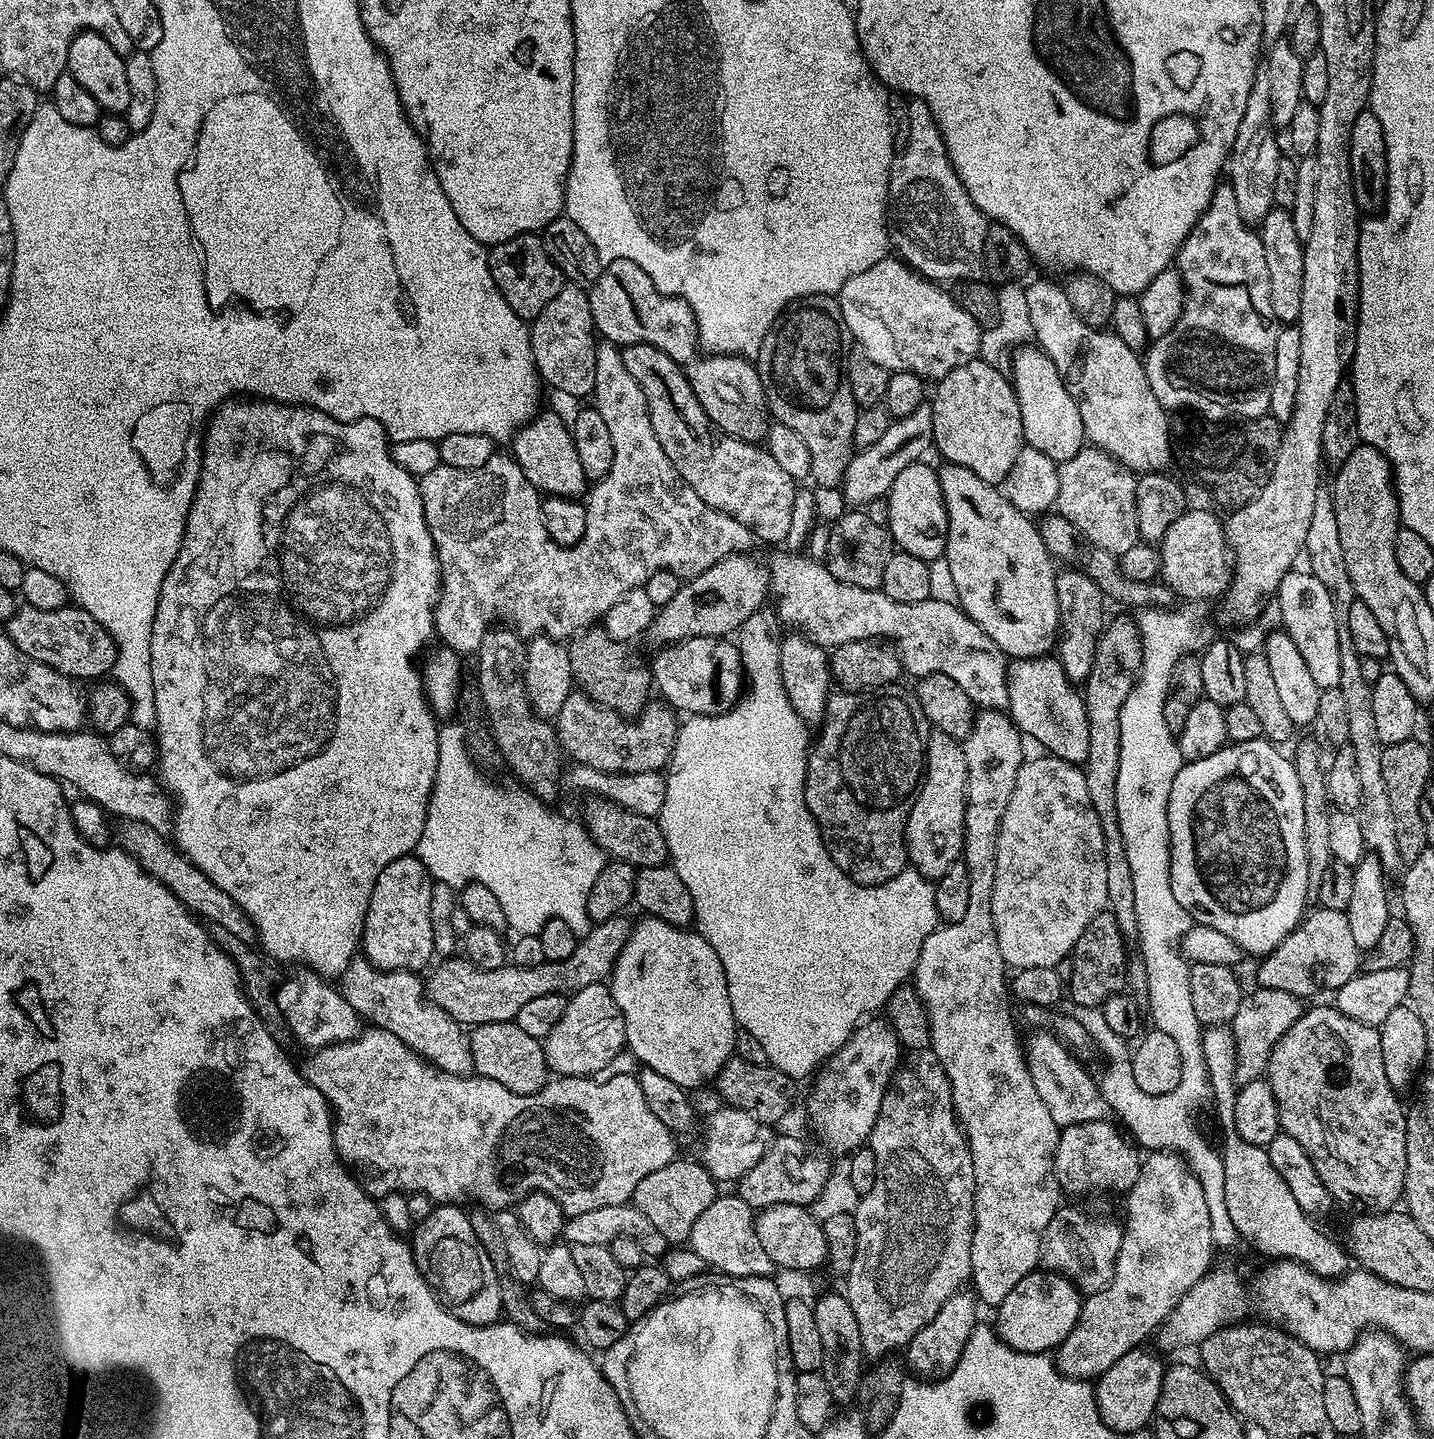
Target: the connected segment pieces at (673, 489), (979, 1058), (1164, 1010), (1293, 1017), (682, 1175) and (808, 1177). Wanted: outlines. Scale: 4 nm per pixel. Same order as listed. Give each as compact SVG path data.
M600 342L596 345L596 365L594 366L594 406L598 414L606 421L606 427L610 429L610 442L614 442L614 462L612 468L606 473L603 480L597 480L587 489L586 492L586 534L572 548L564 548L550 534L546 534L546 526L542 526L542 510L540 509L541 497L536 488L526 482L526 474L517 466L516 461L508 454L497 454L486 462L486 466L475 468L474 470L458 470L454 466L440 464L430 474L419 477L418 483L420 493L422 494L422 510L426 518L426 526L430 530L430 538L434 538L434 550L440 563L440 595L436 598L434 615L436 617L435 635L440 636L445 645L453 648L454 651L461 654L475 653L480 647L482 638L488 633L488 629L497 623L496 620L501 616L501 621L507 622L511 627L520 633L521 637L531 638L541 634L551 636L552 639L563 641L565 638L571 638L577 632L584 631L585 628L593 627L606 613L626 590L634 590L641 587L651 576L660 568L669 568L681 578L691 578L704 572L714 562L722 558L731 556L733 552L748 552L751 544L754 544L752 532L742 522L730 518L726 513L719 512L716 508L711 508L706 501L698 498L690 485L685 482L678 474L678 470L666 458L666 450L658 442L654 434L654 426L650 426L650 414L646 406L646 394L642 394L642 386L629 372L626 371L626 365L622 362L622 351L617 345L607 342Z
M984 710L976 716L970 734L962 742L966 754L966 774L968 775L968 786L964 789L968 805L966 806L966 818L964 819L962 862L966 866L966 874L970 874L970 902L966 905L966 914L963 918L958 918L958 922L953 924L945 923L943 926L937 927L936 931L926 938L926 942L922 942L922 950L914 973L914 987L924 1004L930 1022L930 1030L932 1031L930 1050L942 1062L942 1066L946 1070L948 1081L952 1087L952 1105L956 1111L956 1118L960 1121L961 1128L964 1129L964 1136L968 1139L968 1149L972 1155L974 1186L976 1189L974 1190L974 1234L972 1235L972 1249L970 1250L970 1262L972 1263L970 1284L978 1297L979 1303L981 1305L989 1304L989 1306L1000 1304L1002 1298L1006 1298L1006 1294L1010 1294L1014 1290L1014 1286L1018 1286L1018 1282L1022 1282L1022 1278L1026 1278L1026 1274L1037 1271L1042 1260L1044 1232L1050 1226L1050 1218L1054 1218L1057 1208L1061 1207L1062 1204L1060 1184L1054 1174L1054 1154L1056 1153L1056 1143L1060 1137L1060 1129L1057 1128L1054 1118L1050 1118L1050 1110L1046 1110L1046 1102L1042 1102L1042 1098L1038 1098L1038 1090L1034 1090L1034 1082L1030 1078L1028 1061L1024 1058L1021 1045L1019 1043L1016 1045L1016 1024L1012 1021L1011 1010L1008 1009L1010 984L1006 976L1004 980L1006 965L1002 958L1002 950L998 946L998 934L994 930L994 918L992 917L994 870L996 869L996 835L1000 832L1002 814L1006 814L1006 802L1010 802L1010 794L1014 790L1014 778L1018 774L1020 765L1026 759L1026 753L1024 753L1020 741L1022 741L1021 732L1012 723L1012 719L1008 714L1000 710Z
M1206 600L1181 601L1178 605L1167 608L1139 609L1134 623L1140 632L1142 641L1142 663L1138 679L1132 685L1132 693L1120 711L1120 757L1118 758L1118 776L1114 786L1114 802L1118 808L1118 830L1122 832L1122 846L1126 848L1126 862L1130 862L1130 882L1134 882L1134 918L1138 918L1136 940L1140 948L1139 955L1144 957L1148 999L1146 1008L1152 1011L1151 1027L1165 1034L1170 1034L1178 1044L1181 1054L1182 1074L1180 1098L1188 1098L1188 1104L1182 1104L1180 1112L1194 1112L1199 1109L1200 1100L1207 1101L1210 1096L1206 1066L1203 1062L1202 1025L1194 1014L1190 999L1190 964L1178 951L1184 935L1192 929L1192 915L1174 898L1170 886L1170 862L1172 861L1172 843L1170 842L1170 822L1168 821L1168 795L1174 786L1174 778L1185 763L1176 744L1176 736L1164 717L1164 703L1169 694L1168 676L1172 666L1184 656L1203 652L1217 639L1218 632L1210 618L1211 603Z
M1259 986L1253 989L1249 996L1248 993L1241 995L1238 1010L1230 1021L1236 1047L1236 1082L1240 1086L1251 1080L1259 1080L1267 1073L1272 1047L1306 1010L1305 1005L1300 1005L1303 1004L1301 997L1286 990L1270 990Z
M677 1158L662 1166L662 1170L646 1174L646 1178L638 1182L638 1190L634 1190L631 1203L642 1214L646 1214L646 1218L650 1218L654 1226L658 1226L658 1230L668 1241L684 1242L691 1237L694 1222L698 1222L702 1210L706 1210L706 1206L710 1206L710 1202L716 1200L716 1188L718 1182L704 1169L699 1159Z
M777 1135L769 1144L766 1154L762 1154L760 1161L745 1176L740 1177L738 1194L753 1210L779 1204L812 1206L823 1194L824 1187L828 1184L828 1175L832 1172L831 1166L828 1165L829 1157L824 1156L808 1152L807 1146L796 1136Z

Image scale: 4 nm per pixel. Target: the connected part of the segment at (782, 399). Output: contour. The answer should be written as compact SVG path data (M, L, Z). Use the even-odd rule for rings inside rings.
M835 295L805 296L791 312L788 318L785 317L784 326L775 331L772 340L774 346L768 356L769 377L764 380L768 411L775 423L790 426L790 430L797 432L798 438L806 442L806 450L810 450L811 479L817 480L824 488L839 489L854 455L854 422L858 411L856 399L850 390L850 382L846 378L850 351L846 318L842 318L840 301Z

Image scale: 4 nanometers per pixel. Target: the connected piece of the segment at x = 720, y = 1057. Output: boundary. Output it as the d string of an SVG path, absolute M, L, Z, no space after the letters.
M645 915L640 919L644 920L635 921L632 924L632 933L628 936L626 946L622 946L622 954L616 959L616 965L612 967L610 977L612 997L618 1006L618 1010L624 1015L624 1039L627 1051L629 1053L632 1051L641 1060L639 1063L643 1067L650 1070L658 1070L658 1074L663 1074L665 1078L670 1078L670 1082L674 1082L678 1087L685 1090L700 1088L707 1080L708 1083L715 1081L716 1075L722 1070L722 1066L727 1060L732 1059L736 1051L738 1025L730 1006L730 994L728 993L726 974L722 970L722 962L718 958L714 946L710 946L710 942L706 942L706 938L701 936L699 931L689 930L687 927L679 924L671 924L657 916Z

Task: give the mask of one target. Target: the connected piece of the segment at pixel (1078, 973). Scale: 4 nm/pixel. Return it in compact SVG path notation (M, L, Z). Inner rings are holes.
M1105 910L1096 915L1082 930L1082 938L1078 938L1076 945L1072 947L1073 969L1070 978L1066 981L1066 992L1072 995L1072 1004L1078 1008L1100 1008L1111 996L1123 993L1126 988L1128 974L1129 953L1124 952L1126 941L1118 930L1118 922L1112 917L1111 911Z

